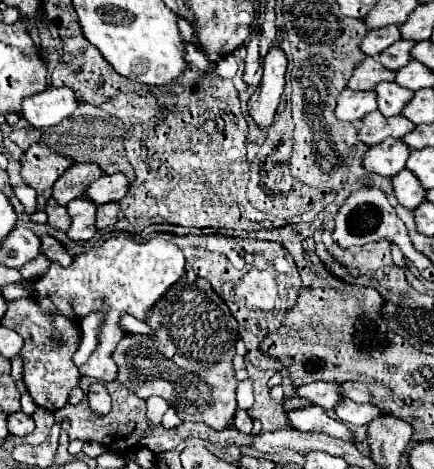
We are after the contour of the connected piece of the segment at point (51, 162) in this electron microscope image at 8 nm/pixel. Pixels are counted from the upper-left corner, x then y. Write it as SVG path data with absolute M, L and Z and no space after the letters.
M33 143L25 151L21 179L37 191L37 209L39 211L45 209L45 203L53 193L53 183L73 163L75 161L71 157L53 153L53 149L47 143Z

